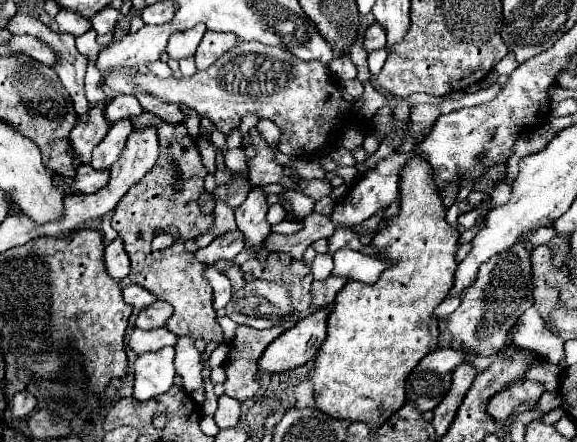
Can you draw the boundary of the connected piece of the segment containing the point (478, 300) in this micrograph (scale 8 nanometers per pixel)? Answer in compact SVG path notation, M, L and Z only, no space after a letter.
M505 250L479 266L475 282L461 294L461 306L449 316L449 332L473 354L489 356L505 346L507 332L517 318L533 306L533 272L527 250Z

